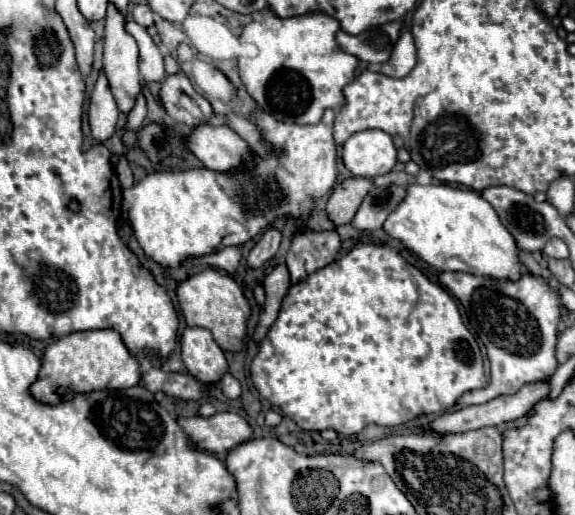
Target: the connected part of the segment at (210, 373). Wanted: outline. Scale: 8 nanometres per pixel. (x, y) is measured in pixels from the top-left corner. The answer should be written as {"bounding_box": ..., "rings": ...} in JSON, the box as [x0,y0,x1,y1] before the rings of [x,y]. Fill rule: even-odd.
{"bounding_box":[180,326,228,382],"rings":[[[186,326],[180,336],[180,350],[188,372],[200,382],[220,382],[222,374],[228,372],[224,352],[206,328]]]}

